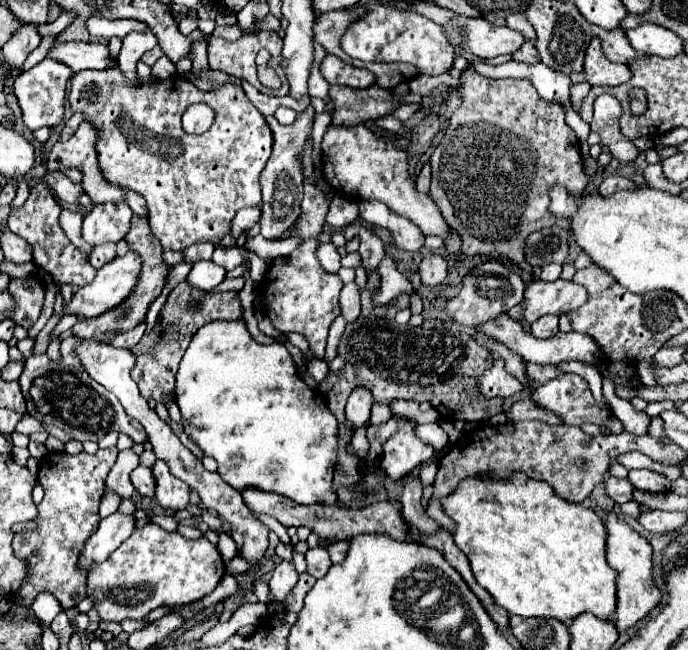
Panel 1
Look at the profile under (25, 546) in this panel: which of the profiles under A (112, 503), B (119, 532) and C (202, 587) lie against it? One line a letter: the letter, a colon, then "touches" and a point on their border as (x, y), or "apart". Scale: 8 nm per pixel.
A: touches (99, 506)
B: touches (83, 548)
C: touches (86, 584)

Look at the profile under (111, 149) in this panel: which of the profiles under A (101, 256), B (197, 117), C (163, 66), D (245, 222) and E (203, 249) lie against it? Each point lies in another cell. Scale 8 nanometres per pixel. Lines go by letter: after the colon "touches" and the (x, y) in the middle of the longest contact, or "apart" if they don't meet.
A: apart
B: touches (210, 125)
C: touches (163, 78)
D: touches (237, 212)
E: touches (198, 242)

